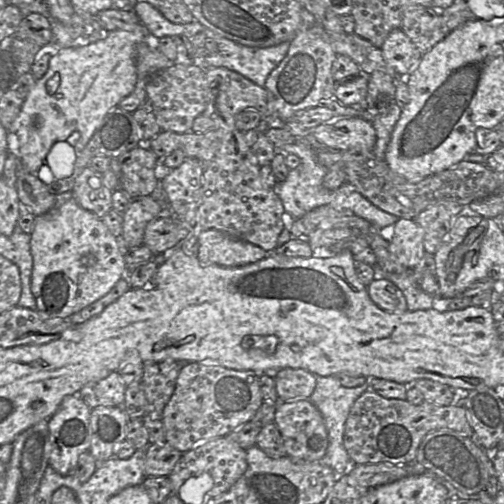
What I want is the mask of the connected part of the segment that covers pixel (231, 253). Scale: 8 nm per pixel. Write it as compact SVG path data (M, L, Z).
M204 229L198 235L197 258L203 264L240 267L264 259L269 253L245 240L216 229Z

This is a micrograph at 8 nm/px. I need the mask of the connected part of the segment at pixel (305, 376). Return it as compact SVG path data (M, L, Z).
M285 368L275 373L279 402L309 399L316 388L317 378L301 368Z

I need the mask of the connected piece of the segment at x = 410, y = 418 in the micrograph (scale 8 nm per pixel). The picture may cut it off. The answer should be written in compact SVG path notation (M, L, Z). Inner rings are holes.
M368 390L353 404L345 424L344 445L350 458L358 465L362 464L406 464L417 462L416 456L423 438L431 431L451 429L466 437L473 437L468 412L462 405L440 406L424 400L420 405L412 405L406 400L384 398L377 392Z

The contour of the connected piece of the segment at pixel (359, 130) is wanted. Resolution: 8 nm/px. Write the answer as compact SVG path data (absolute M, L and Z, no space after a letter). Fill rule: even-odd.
M340 118L317 126L312 136L326 146L353 154L371 153L376 143L375 129L368 119Z

